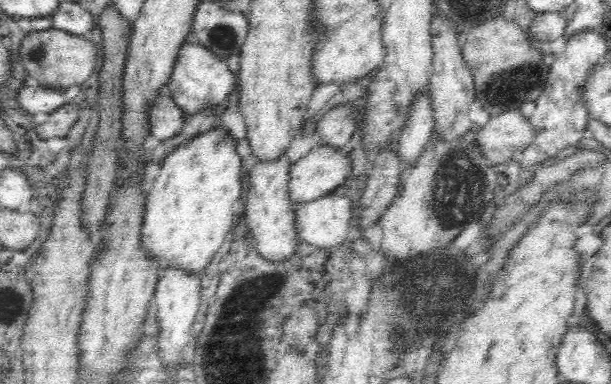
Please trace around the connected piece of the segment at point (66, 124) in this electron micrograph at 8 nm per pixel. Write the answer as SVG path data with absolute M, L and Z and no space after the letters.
M71 102L56 109L50 114L50 120L35 129L37 135L42 140L48 138L62 138L68 136L69 132L78 124L80 120L80 106L76 102Z

